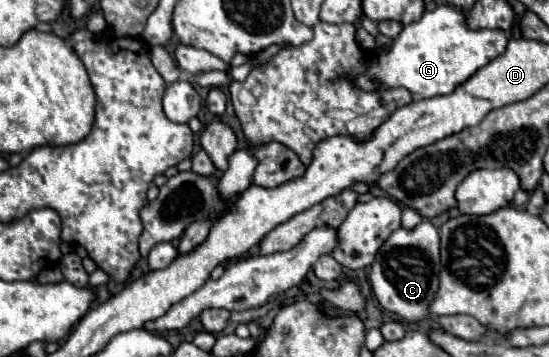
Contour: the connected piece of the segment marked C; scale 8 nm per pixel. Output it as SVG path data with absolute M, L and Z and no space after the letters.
M422 220L416 228L398 228L378 250L372 268L370 284L376 300L388 312L398 314L408 322L420 322L432 318L430 304L438 292L438 268L440 268L440 236L430 220Z

